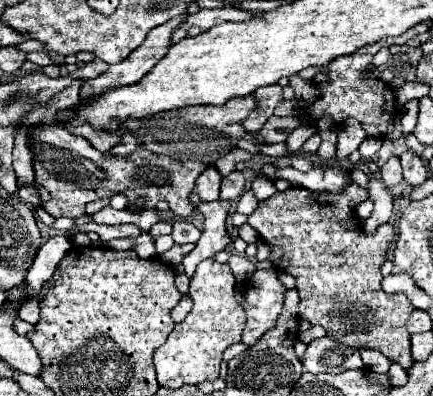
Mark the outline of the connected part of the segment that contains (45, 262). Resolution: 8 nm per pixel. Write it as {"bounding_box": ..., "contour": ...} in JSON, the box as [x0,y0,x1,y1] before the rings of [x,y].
{"bounding_box":[25,235,73,296],"contour":[[[61,235],[51,237],[44,244],[41,244],[41,248],[33,260],[33,266],[29,268],[29,274],[25,278],[25,282],[29,286],[29,296],[37,294],[41,290],[41,284],[53,276],[57,262],[71,248],[73,248],[73,244],[66,236]]]}

